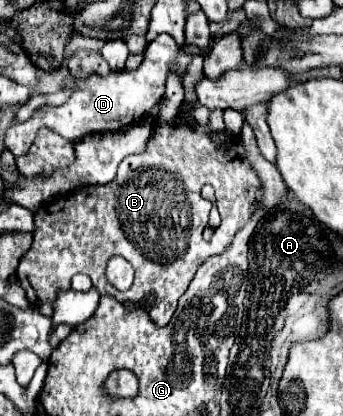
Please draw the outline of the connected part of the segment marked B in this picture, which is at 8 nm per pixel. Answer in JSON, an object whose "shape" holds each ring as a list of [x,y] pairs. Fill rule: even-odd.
{"shape":[[[220,109],[210,111],[206,125],[182,117],[170,123],[156,119],[144,153],[126,157],[118,165],[114,181],[74,189],[40,207],[34,213],[32,247],[16,269],[18,283],[26,291],[30,305],[40,309],[42,315],[50,315],[54,291],[68,291],[70,279],[76,273],[86,273],[94,287],[120,303],[142,303],[148,295],[154,295],[156,309],[164,315],[150,315],[150,319],[162,327],[170,323],[172,315],[168,313],[176,309],[178,299],[172,299],[168,291],[178,287],[180,279],[182,285],[188,285],[190,275],[196,275],[196,269],[206,257],[218,255],[228,247],[234,231],[250,221],[250,207],[260,195],[262,185],[242,147],[242,133],[232,137],[228,147],[212,141],[212,135],[220,133],[228,133]],[[204,183],[216,189],[214,203],[202,199],[200,189]],[[212,207],[220,211],[222,223],[212,241],[204,241],[202,231],[208,225]],[[186,249],[192,249],[192,253]],[[116,255],[124,257],[136,271],[130,291],[118,291],[106,279],[106,265]]]}

